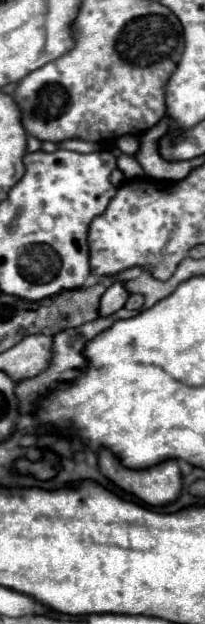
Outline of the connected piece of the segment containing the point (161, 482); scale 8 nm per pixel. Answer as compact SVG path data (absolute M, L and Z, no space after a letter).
M102 449L98 453L98 465L100 465L100 471L106 479L110 479L116 487L124 489L126 493L132 493L134 497L138 497L140 501L144 501L146 505L152 505L152 507L160 507L160 505L168 505L168 503L174 503L178 497L180 497L180 491L182 491L182 475L180 475L180 469L176 465L176 461L166 461L162 465L154 465L150 469L142 469L142 471L132 471L132 469L126 469L110 451Z

